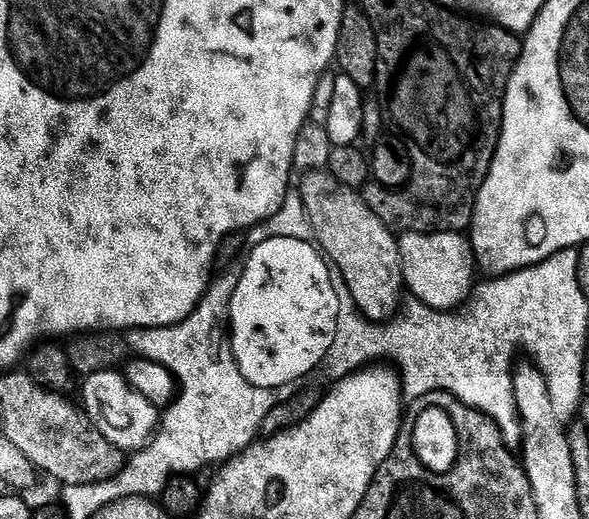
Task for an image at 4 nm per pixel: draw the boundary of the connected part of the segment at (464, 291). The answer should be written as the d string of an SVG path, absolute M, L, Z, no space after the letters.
M454 231L403 232L398 241L398 261L402 264L402 277L406 280L408 293L424 302L429 309L453 310L462 300L469 298L475 288L475 264L472 262L472 249L469 244L454 234Z

